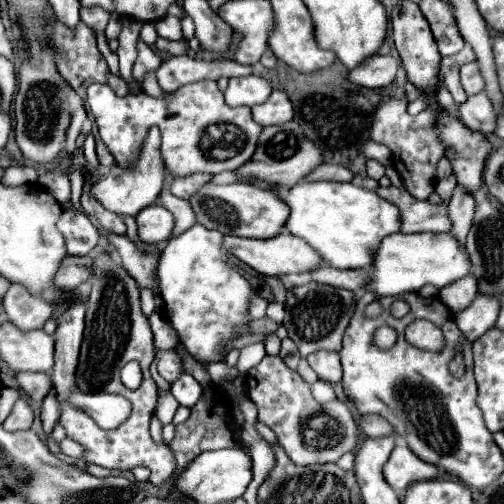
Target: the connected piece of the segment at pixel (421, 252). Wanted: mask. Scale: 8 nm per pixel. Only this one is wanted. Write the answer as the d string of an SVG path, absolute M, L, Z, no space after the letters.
M452 232L442 234L390 234L382 240L372 264L372 284L368 290L378 292L378 296L398 296L406 292L416 292L426 284L442 290L444 286L470 274L472 260L464 246L452 236Z

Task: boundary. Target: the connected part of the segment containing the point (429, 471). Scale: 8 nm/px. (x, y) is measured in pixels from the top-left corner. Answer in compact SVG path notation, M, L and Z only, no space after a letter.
M396 444L390 454L390 460L384 464L384 480L398 492L408 488L414 482L434 480L438 476L438 468L420 460L406 444Z

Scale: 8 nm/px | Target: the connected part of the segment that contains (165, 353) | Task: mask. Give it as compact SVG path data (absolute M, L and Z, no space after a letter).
M156 350L156 362L158 362L158 372L162 378L168 382L174 382L176 376L182 374L182 360L174 350Z

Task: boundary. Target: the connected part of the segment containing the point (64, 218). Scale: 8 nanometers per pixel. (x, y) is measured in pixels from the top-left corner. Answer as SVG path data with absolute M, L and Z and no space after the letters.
M74 210L62 212L58 220L58 230L64 236L66 250L72 256L86 256L98 244L98 230L90 224L90 220Z

